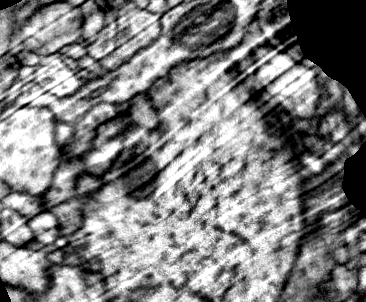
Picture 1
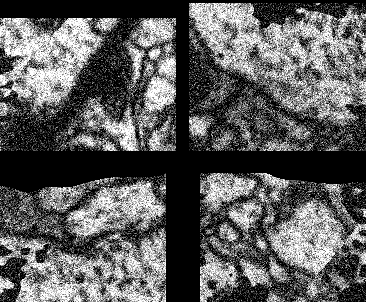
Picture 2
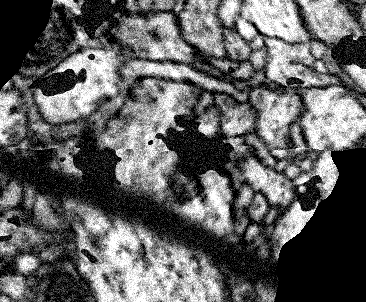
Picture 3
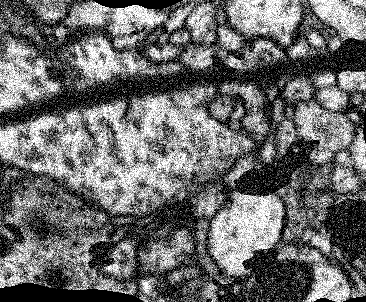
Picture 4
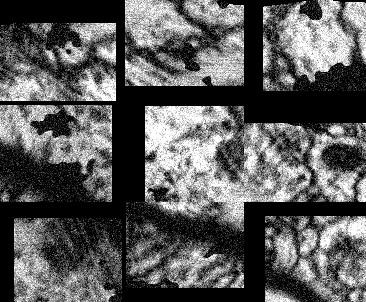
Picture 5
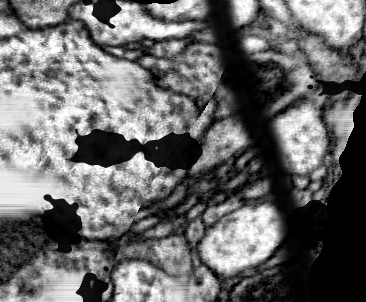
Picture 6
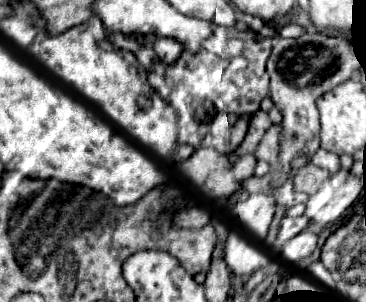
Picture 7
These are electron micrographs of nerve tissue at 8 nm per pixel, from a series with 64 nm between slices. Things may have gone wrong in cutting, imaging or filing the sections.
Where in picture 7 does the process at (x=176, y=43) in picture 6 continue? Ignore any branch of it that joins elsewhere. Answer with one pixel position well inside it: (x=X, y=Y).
(x=168, y=49)

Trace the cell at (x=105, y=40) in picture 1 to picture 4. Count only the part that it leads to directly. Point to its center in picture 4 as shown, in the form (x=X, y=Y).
(x=299, y=88)

